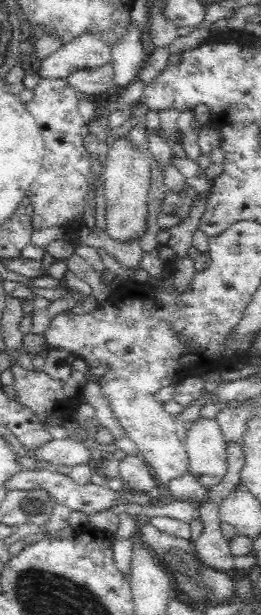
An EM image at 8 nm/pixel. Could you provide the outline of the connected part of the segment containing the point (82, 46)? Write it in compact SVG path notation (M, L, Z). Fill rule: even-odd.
M83 33L41 61L35 75L40 79L66 79L77 71L93 71L112 61L110 48L99 37Z

